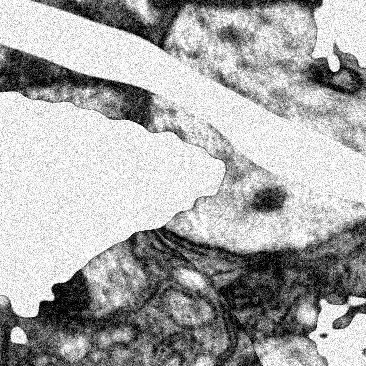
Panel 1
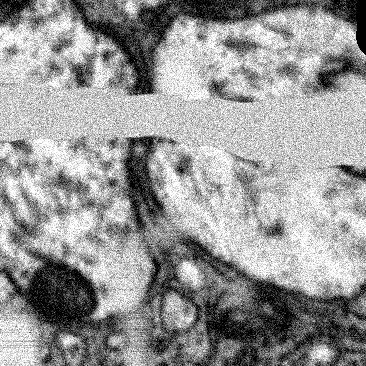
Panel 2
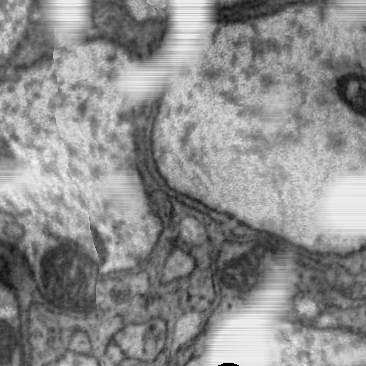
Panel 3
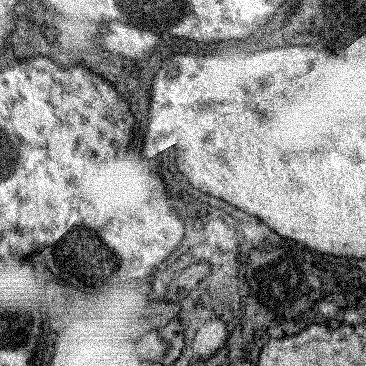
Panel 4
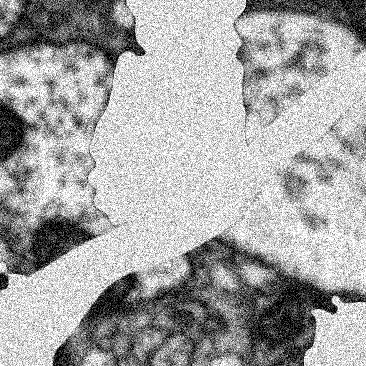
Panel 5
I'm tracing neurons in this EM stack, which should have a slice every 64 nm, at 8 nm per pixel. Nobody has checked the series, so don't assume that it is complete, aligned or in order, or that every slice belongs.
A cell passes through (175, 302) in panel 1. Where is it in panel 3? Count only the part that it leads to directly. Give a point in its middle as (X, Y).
(178, 264)

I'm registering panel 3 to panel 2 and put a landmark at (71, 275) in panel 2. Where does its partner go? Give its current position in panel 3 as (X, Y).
(82, 259)

